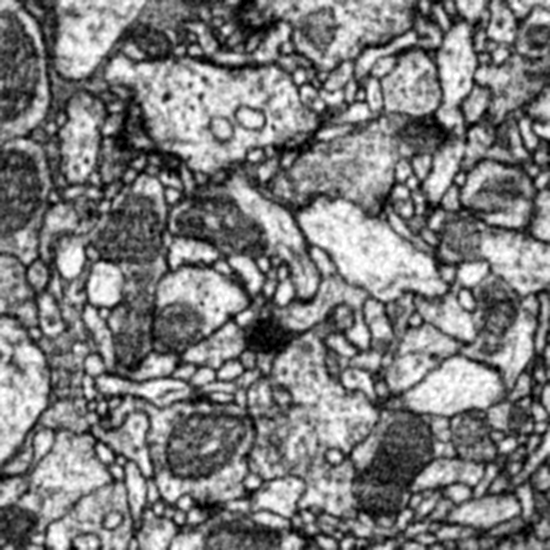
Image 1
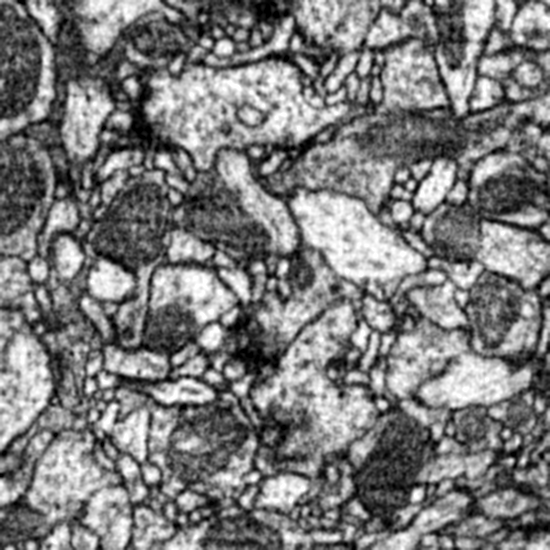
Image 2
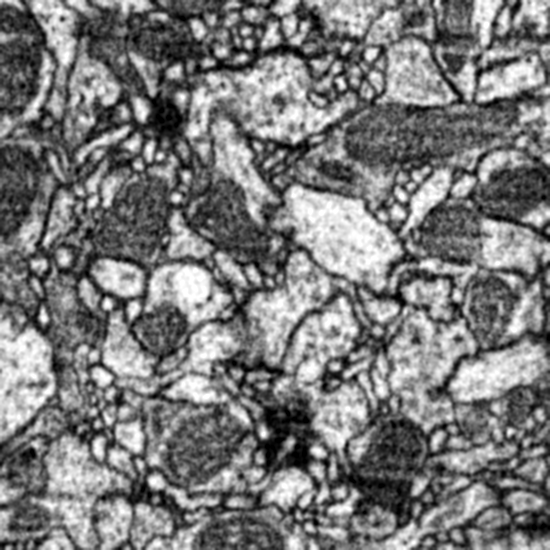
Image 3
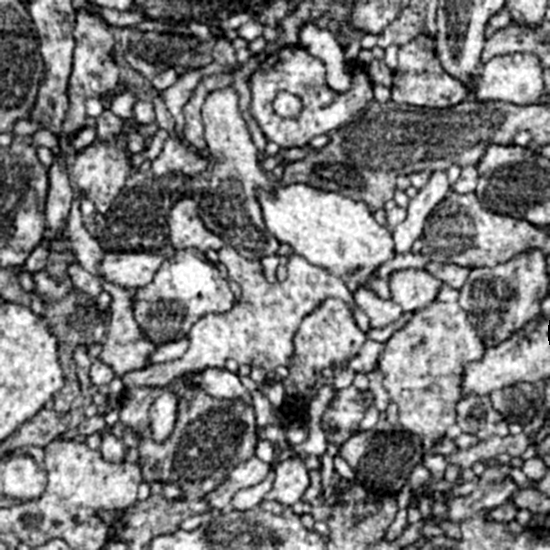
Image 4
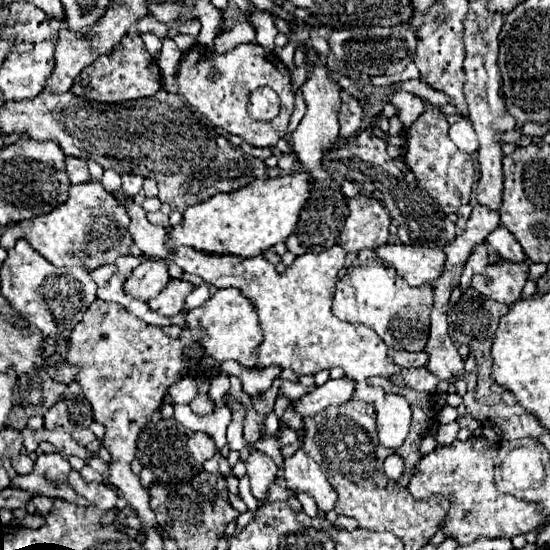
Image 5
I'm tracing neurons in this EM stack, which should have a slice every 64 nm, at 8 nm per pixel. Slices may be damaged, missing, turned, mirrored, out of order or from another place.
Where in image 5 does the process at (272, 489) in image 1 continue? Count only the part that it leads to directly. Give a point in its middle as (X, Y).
(261, 472)

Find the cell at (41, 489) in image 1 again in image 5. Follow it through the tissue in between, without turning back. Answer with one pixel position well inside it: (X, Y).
(464, 472)

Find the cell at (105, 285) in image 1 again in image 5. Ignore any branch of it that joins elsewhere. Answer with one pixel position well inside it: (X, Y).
(419, 266)

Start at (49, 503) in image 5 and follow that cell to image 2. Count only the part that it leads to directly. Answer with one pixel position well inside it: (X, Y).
(474, 527)

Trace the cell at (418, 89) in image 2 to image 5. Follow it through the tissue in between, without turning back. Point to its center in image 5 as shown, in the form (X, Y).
(131, 72)

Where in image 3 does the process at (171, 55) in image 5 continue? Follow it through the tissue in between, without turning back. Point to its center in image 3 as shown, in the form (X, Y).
(375, 77)

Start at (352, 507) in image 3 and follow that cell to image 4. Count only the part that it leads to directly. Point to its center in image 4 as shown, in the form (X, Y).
(342, 468)

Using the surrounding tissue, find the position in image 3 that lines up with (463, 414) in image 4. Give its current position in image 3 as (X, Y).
(463, 412)

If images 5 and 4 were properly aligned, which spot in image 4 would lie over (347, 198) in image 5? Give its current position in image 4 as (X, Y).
(206, 200)

